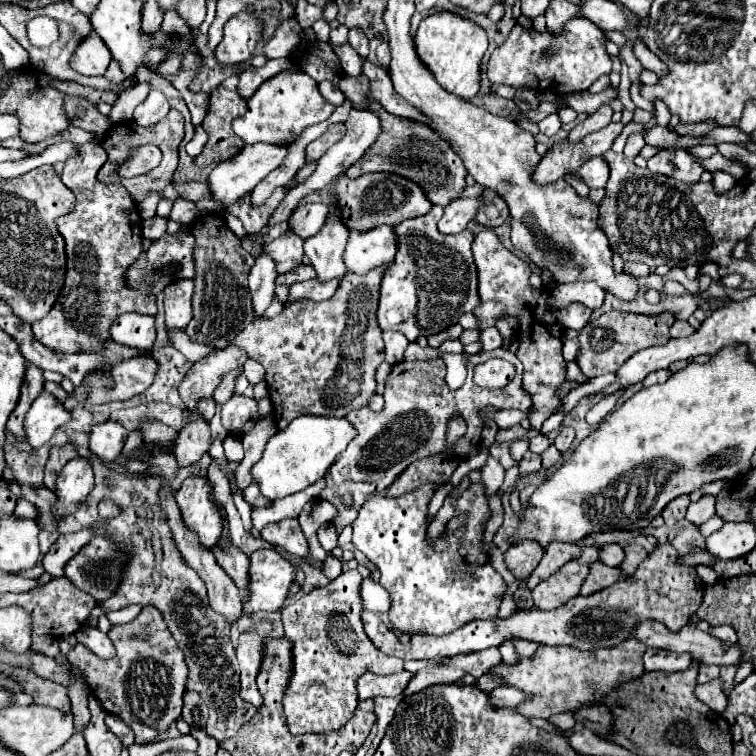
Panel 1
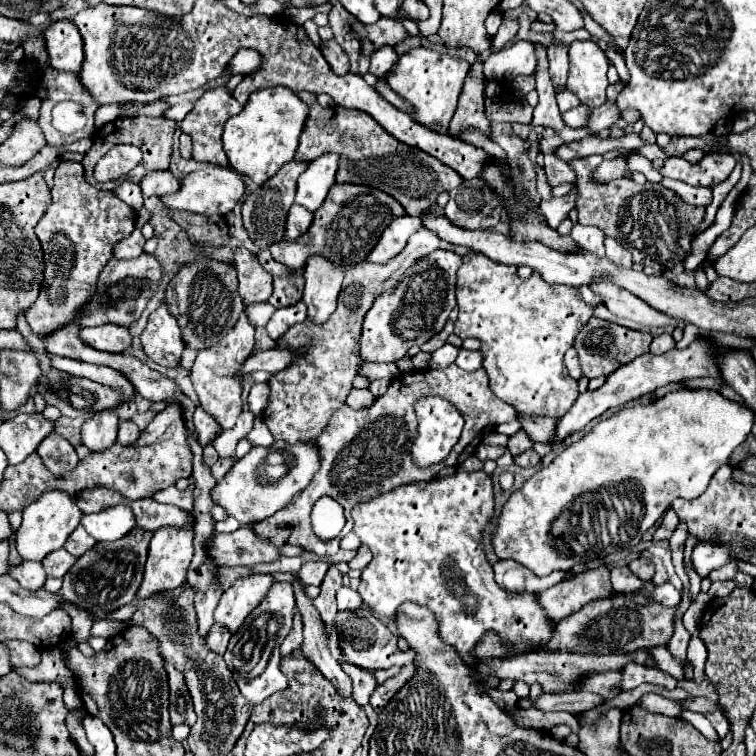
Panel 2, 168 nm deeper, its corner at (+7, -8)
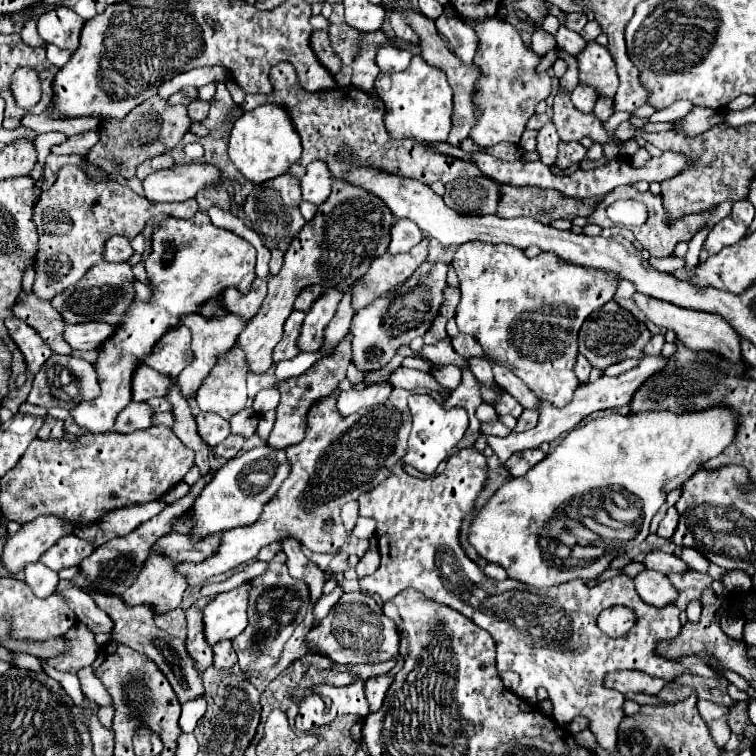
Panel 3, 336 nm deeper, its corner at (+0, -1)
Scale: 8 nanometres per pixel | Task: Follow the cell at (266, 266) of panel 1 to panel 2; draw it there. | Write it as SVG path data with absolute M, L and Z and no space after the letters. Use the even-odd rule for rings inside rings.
M243 310L237 324L229 330L229 334L225 338L221 338L217 346L201 350L191 368L191 380L195 386L197 398L199 398L199 406L205 412L213 414L223 430L233 428L243 410L241 386L239 386L239 380L235 374L237 374L237 364L241 364L241 360L245 360L253 352L253 346L255 346L253 334L255 334L255 326L251 324L251 320L247 318L247 314Z

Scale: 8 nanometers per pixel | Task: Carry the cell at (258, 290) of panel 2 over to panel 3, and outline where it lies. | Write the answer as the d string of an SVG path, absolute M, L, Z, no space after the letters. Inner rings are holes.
M254 279L248 295L236 293L236 289L228 289L224 291L220 305L224 307L224 311L238 315L242 321L250 321L258 313L264 297L266 297L266 281Z

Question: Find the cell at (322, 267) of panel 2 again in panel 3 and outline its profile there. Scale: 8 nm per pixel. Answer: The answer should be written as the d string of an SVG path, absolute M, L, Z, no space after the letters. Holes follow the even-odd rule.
M328 289L324 293L324 297L320 297L312 305L312 309L306 313L300 337L296 341L300 351L308 351L308 353L320 351L320 347L324 345L324 329L332 321L334 313L336 313L336 307L340 303L340 297L342 297L340 293Z

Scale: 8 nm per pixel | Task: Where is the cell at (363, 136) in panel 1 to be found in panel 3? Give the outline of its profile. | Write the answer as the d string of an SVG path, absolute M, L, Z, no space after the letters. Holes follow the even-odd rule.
M314 161L306 167L304 177L300 179L302 199L314 205L322 205L328 199L330 185L332 185L332 179L330 179L328 167L322 161Z

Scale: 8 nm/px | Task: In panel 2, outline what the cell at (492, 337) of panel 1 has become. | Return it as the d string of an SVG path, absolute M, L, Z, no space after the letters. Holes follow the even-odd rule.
M461 348L455 364L461 366L463 370L477 370L483 364L483 354L479 350L465 350L465 348Z

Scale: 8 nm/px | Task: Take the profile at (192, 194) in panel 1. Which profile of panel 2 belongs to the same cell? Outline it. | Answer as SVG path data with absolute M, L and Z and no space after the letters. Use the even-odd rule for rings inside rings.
M165 170L165 172L149 172L149 176L145 176L139 186L143 190L143 196L149 198L177 192L177 186L181 186L181 182L169 170Z

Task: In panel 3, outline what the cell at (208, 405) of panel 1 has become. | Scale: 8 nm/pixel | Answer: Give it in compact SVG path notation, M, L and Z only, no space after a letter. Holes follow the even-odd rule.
M200 413L196 417L196 423L198 423L198 435L204 439L208 447L220 445L230 435L230 423L222 417Z

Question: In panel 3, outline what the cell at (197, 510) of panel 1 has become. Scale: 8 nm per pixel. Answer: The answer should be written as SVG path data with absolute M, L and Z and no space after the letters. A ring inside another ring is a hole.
M152 553L136 581L122 593L126 605L150 605L156 615L176 609L186 591L184 581L176 577L176 563Z

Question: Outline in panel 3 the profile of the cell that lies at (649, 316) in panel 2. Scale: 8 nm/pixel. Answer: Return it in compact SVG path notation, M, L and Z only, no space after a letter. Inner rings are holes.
M636 293L632 297L638 307L642 309L642 313L658 327L664 327L664 329L672 329L676 333L676 337L688 345L690 349L698 351L698 349L710 349L714 353L720 353L722 357L728 357L732 361L742 361L742 353L740 353L740 335L724 321L724 317L720 315L714 315L714 313L704 313L704 311L688 311L688 309L682 309L682 307L676 307L672 303L666 303L666 301L660 301L660 299L652 299L652 297L646 297L642 293Z

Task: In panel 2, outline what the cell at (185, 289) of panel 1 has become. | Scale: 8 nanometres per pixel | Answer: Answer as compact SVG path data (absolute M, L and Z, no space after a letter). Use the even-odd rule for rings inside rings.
M161 304L151 316L145 332L141 334L145 354L161 366L179 366L185 344L181 340L181 328L175 316Z

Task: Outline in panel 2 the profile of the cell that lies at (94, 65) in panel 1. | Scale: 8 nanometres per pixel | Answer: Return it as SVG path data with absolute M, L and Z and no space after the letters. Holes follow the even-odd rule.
M57 20L45 30L45 42L49 48L49 64L65 72L81 72L85 60L83 40L73 22Z

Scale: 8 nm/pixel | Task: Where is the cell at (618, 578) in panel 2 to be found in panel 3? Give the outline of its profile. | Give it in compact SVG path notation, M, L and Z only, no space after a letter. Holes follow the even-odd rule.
M642 571L636 579L636 591L640 599L652 607L666 607L670 603L676 603L678 589L670 583L670 579L656 571Z

